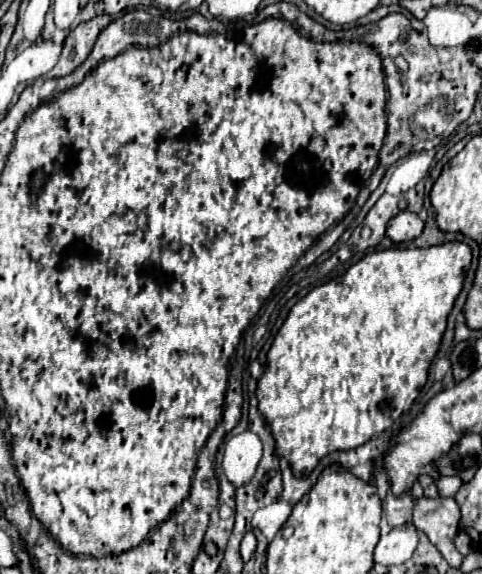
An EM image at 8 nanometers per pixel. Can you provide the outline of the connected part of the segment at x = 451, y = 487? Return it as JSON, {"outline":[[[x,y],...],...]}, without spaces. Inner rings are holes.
{"outline":[[[457,476],[453,478],[439,478],[437,480],[437,490],[439,490],[439,496],[453,496],[459,488],[461,488],[461,480]]]}

